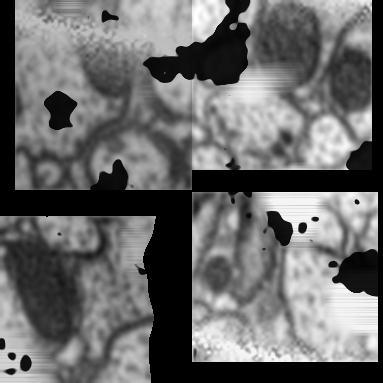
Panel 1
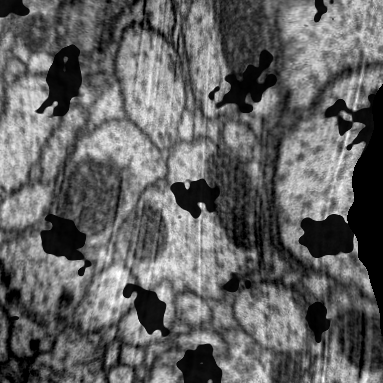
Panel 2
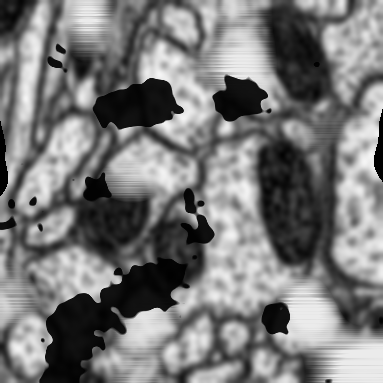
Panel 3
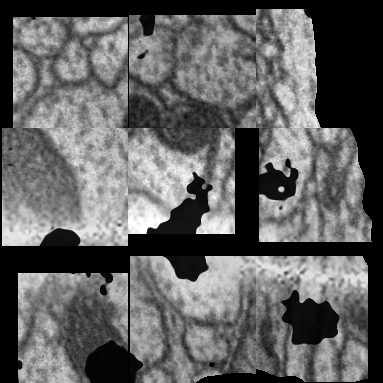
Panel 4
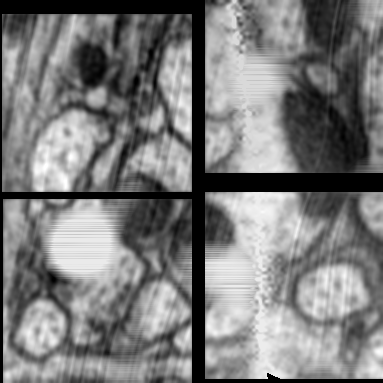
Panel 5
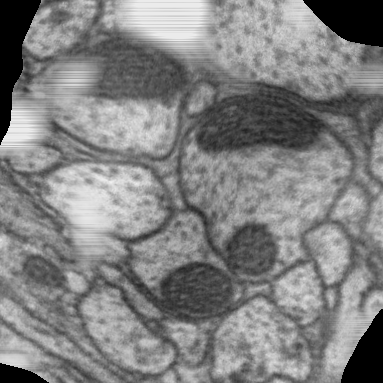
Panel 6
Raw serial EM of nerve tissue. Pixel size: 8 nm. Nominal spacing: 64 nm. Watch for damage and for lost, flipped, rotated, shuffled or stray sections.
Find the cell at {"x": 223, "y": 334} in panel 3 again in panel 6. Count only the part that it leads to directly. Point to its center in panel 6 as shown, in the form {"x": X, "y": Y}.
{"x": 352, "y": 206}

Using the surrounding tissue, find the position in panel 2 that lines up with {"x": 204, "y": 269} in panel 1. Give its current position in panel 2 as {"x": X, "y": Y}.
{"x": 18, "y": 26}

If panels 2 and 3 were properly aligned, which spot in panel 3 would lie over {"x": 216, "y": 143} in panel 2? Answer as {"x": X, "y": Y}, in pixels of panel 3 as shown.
{"x": 270, "y": 136}

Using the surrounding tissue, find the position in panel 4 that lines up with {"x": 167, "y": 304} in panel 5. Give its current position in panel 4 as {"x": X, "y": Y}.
{"x": 143, "y": 63}

